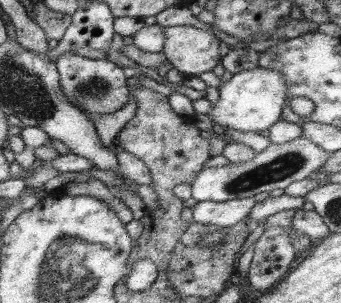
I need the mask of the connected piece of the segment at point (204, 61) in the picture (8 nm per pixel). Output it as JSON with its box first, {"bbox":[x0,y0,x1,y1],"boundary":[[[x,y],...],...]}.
{"bbox":[164,26,220,78],"boundary":[[[164,26],[164,58],[186,78],[212,72],[220,62],[218,40],[194,26]]]}

